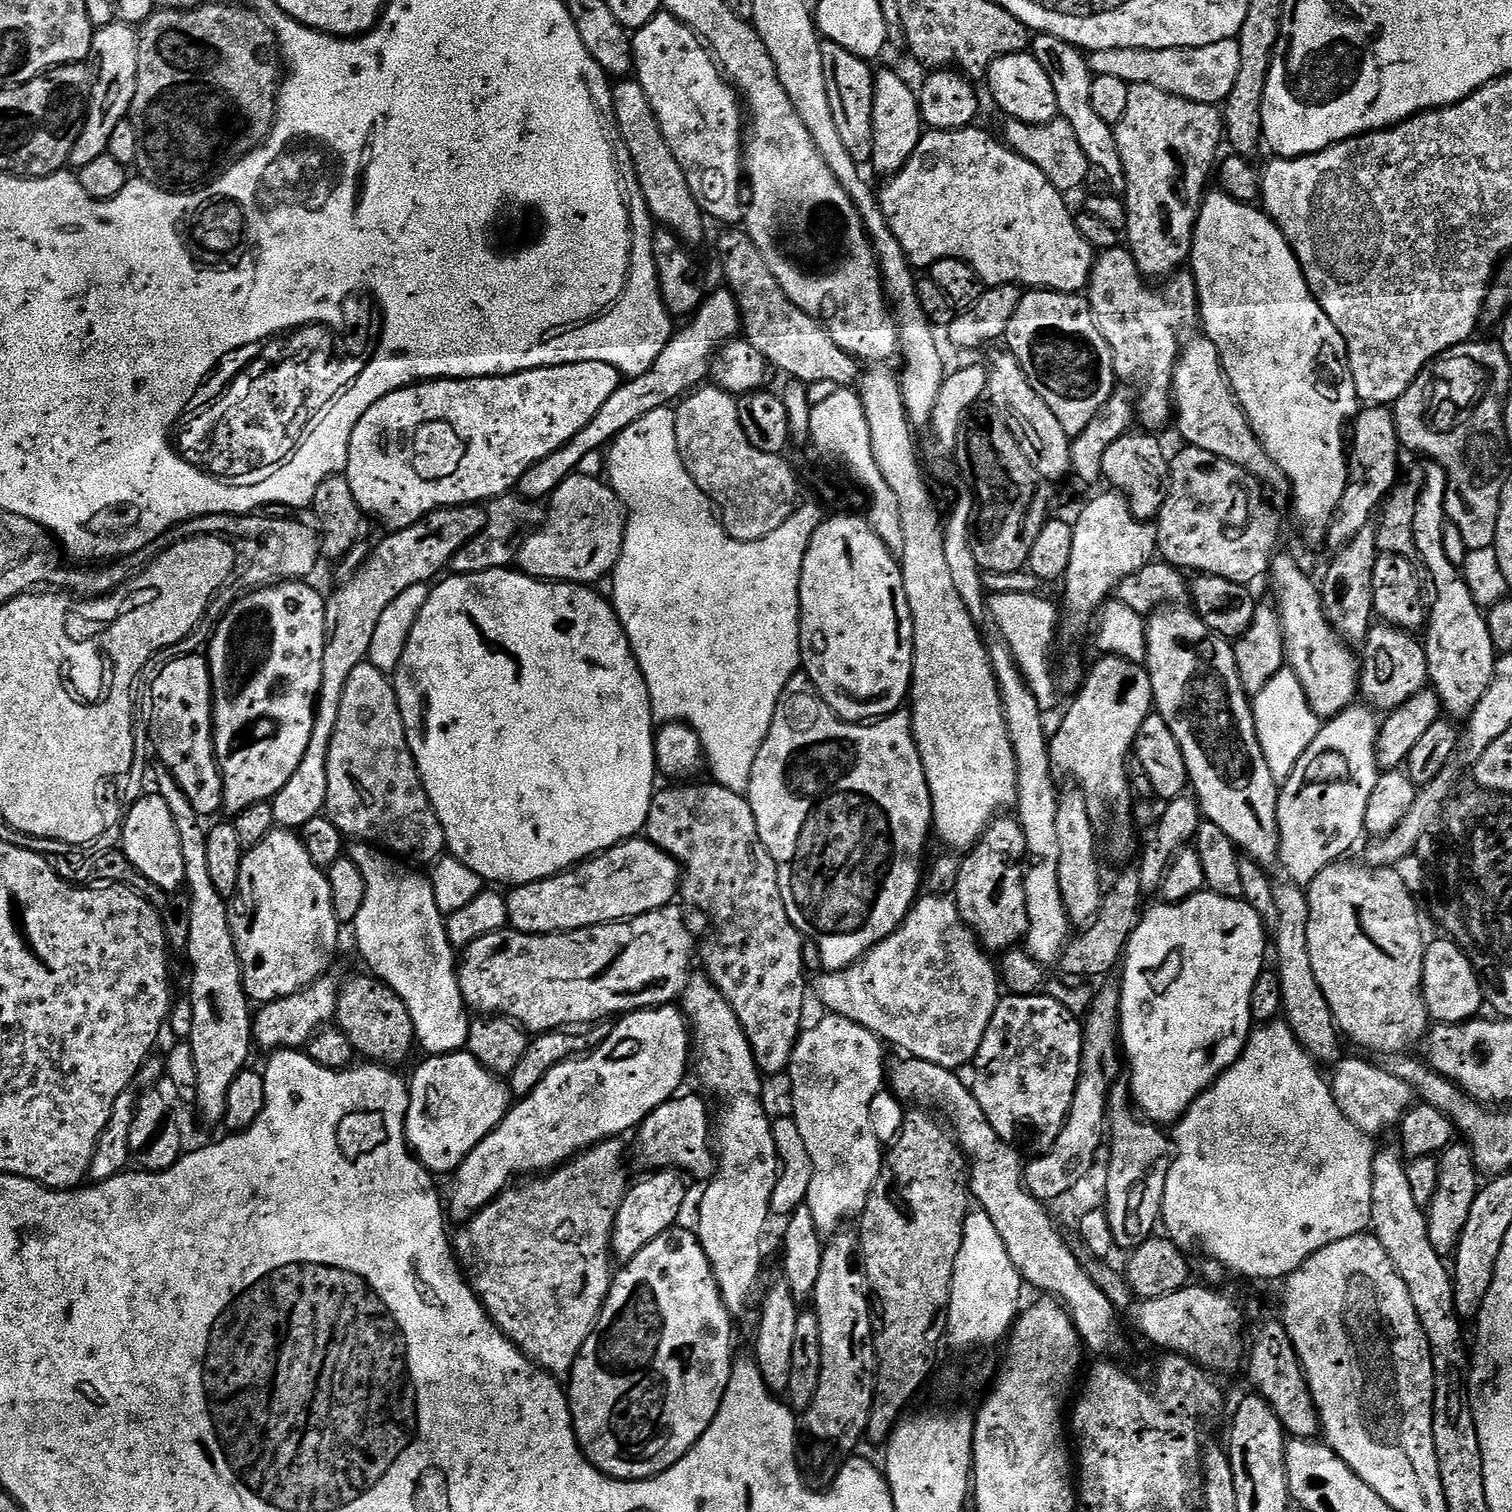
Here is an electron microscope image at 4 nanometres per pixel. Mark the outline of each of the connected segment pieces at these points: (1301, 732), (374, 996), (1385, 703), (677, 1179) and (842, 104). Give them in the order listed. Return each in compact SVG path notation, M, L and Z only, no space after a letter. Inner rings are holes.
M1290 670L1274 674L1274 678L1251 701L1251 706L1266 766L1270 766L1270 774L1274 774L1276 781L1286 781L1290 778L1294 766L1298 766L1302 754L1306 754L1306 750L1320 732L1322 720L1308 705L1302 682L1298 682L1298 678Z
M371 975L356 976L348 980L339 989L336 998L335 1023L340 1031L350 1038L353 1049L364 1055L363 1059L375 1062L381 1066L400 1066L404 1059L411 1054L412 1048L417 1047L414 1022L410 1018L410 1010L394 994L382 980Z
M1383 622L1373 623L1368 630L1368 637L1364 639L1362 651L1364 656L1362 652L1359 695L1365 696L1369 700L1365 701L1377 713L1391 713L1429 687L1428 663L1423 643L1403 628L1394 628Z
M660 1170L655 1174L648 1174L645 1180L640 1180L629 1187L624 1195L624 1200L618 1206L618 1214L614 1218L612 1227L612 1247L615 1259L620 1262L627 1262L642 1250L654 1238L658 1238L662 1233L669 1232L677 1227L680 1211L684 1208L684 1199L688 1192L684 1189L686 1183L683 1175L671 1170Z
M821 43L822 70L826 74L826 90L830 94L830 110L834 110L834 122L838 125L838 134L842 143L846 145L846 151L854 162L864 166L871 161L874 150L874 138L872 137L872 111L874 110L874 68L869 61L862 57L856 57L850 50L844 49L834 43Z

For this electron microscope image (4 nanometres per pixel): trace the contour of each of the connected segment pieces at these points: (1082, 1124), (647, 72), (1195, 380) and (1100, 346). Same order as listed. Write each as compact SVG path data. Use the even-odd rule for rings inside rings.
M1113 985L1100 990L1098 988L1082 1024L1084 1040L1079 1084L1075 1088L1074 1100L1065 1118L1063 1130L1055 1139L1054 1146L1043 1153L1045 1156L1024 1164L1024 1188L1035 1200L1051 1202L1068 1193L1087 1173L1097 1150L1103 1147L1106 1138L1108 1093L1111 1092L1112 1085L1110 1079L1108 1080L1106 1062L1118 1050L1119 1019L1119 987Z
M659 11L656 13L655 18L647 24L646 26L642 26L641 28L635 29L634 35L632 36L632 58L634 61L634 76L635 79L640 81L640 85L642 86L642 90L646 90L646 98L650 98L650 106L654 110L654 114L658 118L658 122L662 126L662 134L666 138L666 142L670 146L670 150L674 150L674 158L678 158L678 166L682 166L682 174L686 174L686 182L690 182L690 190L694 194L694 198L698 203L700 203L700 207L705 215L705 217L711 218L712 216L716 220L721 220L722 223L724 223L724 226L736 226L739 224L736 224L745 219L746 212L745 209L742 207L742 200L740 204L740 184L742 188L742 100L741 97L737 94L736 90L732 87L731 84L728 83L727 79L722 75L722 69L719 64L716 63L711 51L705 45L702 43L699 36L696 35L695 32L690 31L689 28L687 28L686 25L681 24L679 18L677 16L672 16L669 14L669 12L666 11Z
M1203 334L1197 336L1197 340L1192 340L1189 344L1187 341L1181 347L1172 375L1175 427L1180 427L1181 438L1191 447L1206 450L1238 466L1253 481L1263 485L1273 497L1276 495L1278 499L1287 501L1290 496L1288 479L1282 474L1274 458L1270 458L1270 454L1266 454L1266 450L1258 442L1246 414L1240 408L1236 395L1224 376L1224 368L1220 365L1214 342L1210 342Z
M1047 290L1025 291L1002 340L1003 343L1008 343L1007 351L1022 366L1038 398L1042 398L1042 402L1046 402L1046 406L1054 410L1054 418L1062 422L1062 430L1066 430L1069 438L1082 434L1090 426L1090 422L1094 422L1118 387L1118 377L1112 365L1112 348L1106 338L1102 338L1096 319L1092 316L1092 307L1083 295Z

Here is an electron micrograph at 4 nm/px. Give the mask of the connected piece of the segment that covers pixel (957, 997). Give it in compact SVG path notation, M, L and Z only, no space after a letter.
M928 894L923 897L908 913L899 930L894 934L887 936L883 942L878 943L872 949L869 949L863 958L853 964L851 967L842 972L824 972L815 977L812 984L812 992L817 1000L826 1008L831 1015L846 1018L848 1021L854 1022L856 1025L862 1026L864 1029L870 1030L885 1043L894 1044L896 1047L906 1051L913 1059L928 1061L932 1065L942 1066L944 1069L952 1071L960 1070L960 1067L973 1063L978 1052L978 1048L982 1044L982 1038L985 1037L987 1026L990 1019L994 1016L994 1010L1000 1004L1002 999L1002 986L1000 983L1000 974L997 965L990 960L989 953L979 945L976 937L972 933L972 929L965 924L962 914L956 909L955 899L949 898L947 895Z

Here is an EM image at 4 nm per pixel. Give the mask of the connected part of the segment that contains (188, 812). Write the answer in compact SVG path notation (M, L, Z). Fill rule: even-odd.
M164 770L156 780L158 793L166 800L174 817L174 823L178 828L178 837L181 838L182 857L185 862L185 881L186 891L192 901L186 904L186 911L190 914L190 938L186 949L188 964L192 967L192 993L190 999L193 1006L193 1030L190 1037L192 1053L194 1054L194 1070L198 1070L198 1082L196 1083L195 1107L200 1107L200 1112L208 1120L223 1121L226 1114L226 1094L230 1090L230 1082L239 1072L245 1071L248 1055L254 1049L252 1039L252 1021L254 1019L253 1009L243 988L243 978L241 976L238 954L235 950L234 938L231 937L232 922L230 919L230 908L225 897L214 890L214 881L210 879L210 869L208 869L206 859L206 828L201 817L197 816L196 811L184 794L182 794L176 780Z

